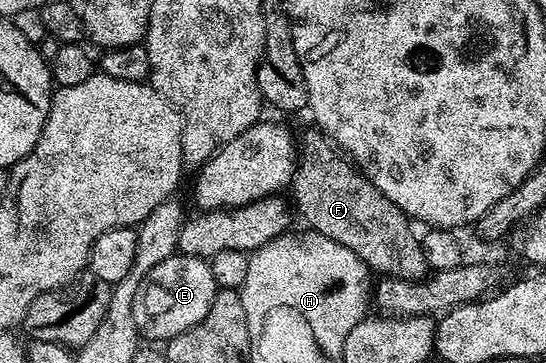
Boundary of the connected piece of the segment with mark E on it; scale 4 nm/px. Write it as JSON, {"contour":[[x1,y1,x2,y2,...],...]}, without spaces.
{"contour":[[175,255,164,259,164,263,156,263,134,300,134,318,139,334,150,340,147,342,165,343,196,327,204,315,208,315,208,307,212,307,212,299,216,299,219,288,209,260]]}

